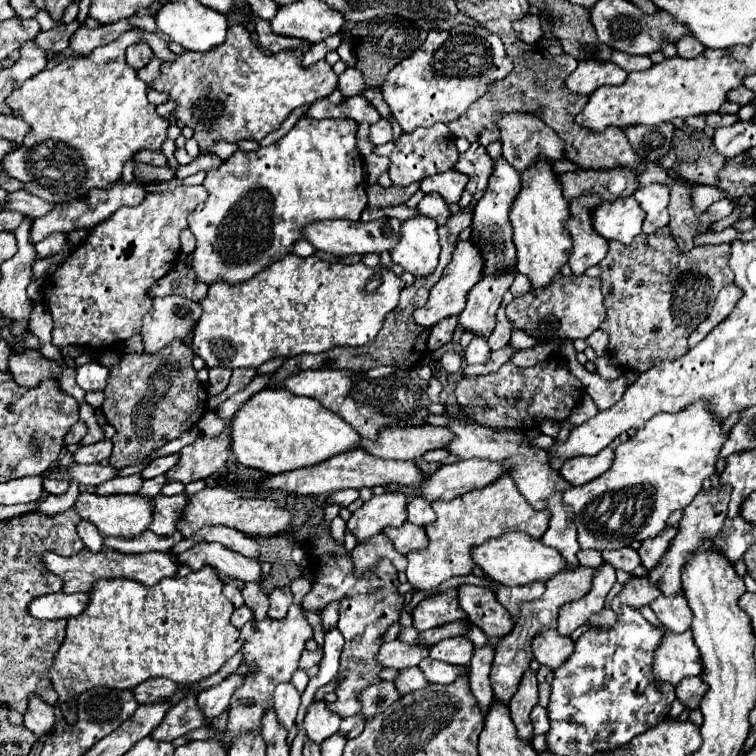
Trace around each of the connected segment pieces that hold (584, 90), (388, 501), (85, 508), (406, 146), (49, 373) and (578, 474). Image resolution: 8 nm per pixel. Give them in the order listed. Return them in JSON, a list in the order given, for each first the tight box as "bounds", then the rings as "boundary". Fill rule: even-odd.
[{"bounds":[566,60,626,96],"boundary":[[[586,60],[580,62],[578,68],[566,78],[566,86],[572,92],[578,94],[586,94],[590,96],[596,88],[600,86],[616,86],[616,84],[624,84],[626,80],[626,72],[612,64],[612,62],[598,62],[598,60]]]},{"bounds":[348,490,408,542],"boundary":[[[398,490],[372,496],[360,510],[352,514],[348,520],[348,530],[358,538],[358,542],[362,542],[370,536],[376,536],[386,526],[400,526],[408,520],[406,504],[406,496]]]},{"bounds":[74,492,152,538],"boundary":[[[82,492],[78,500],[74,502],[74,510],[82,520],[92,522],[102,536],[120,536],[120,538],[130,538],[138,536],[140,532],[148,530],[148,524],[152,522],[152,502],[140,494],[126,496],[126,494],[116,494],[116,496],[96,496],[94,492]]]},{"bounds":[390,124,458,186],"boundary":[[[434,124],[430,128],[416,128],[410,134],[402,134],[396,140],[396,148],[390,154],[390,180],[394,186],[408,186],[412,182],[420,182],[426,174],[440,174],[446,172],[450,168],[454,168],[454,164],[458,162],[458,150],[456,150],[456,142],[448,130],[446,124]]]},{"bounds":[8,350,60,388],"boundary":[[[38,350],[12,352],[8,360],[8,370],[14,376],[14,380],[24,388],[34,388],[44,378],[60,378],[60,366],[44,358]]]},{"bounds":[560,448,614,486],"boundary":[[[604,448],[596,456],[578,456],[578,458],[568,458],[564,466],[560,468],[560,474],[564,480],[568,480],[572,486],[586,484],[598,476],[602,476],[614,462],[614,450]]]}]

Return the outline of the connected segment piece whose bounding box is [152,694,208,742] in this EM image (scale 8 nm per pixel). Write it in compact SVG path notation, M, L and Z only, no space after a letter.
M188 694L180 704L168 710L168 714L164 716L164 722L152 732L152 738L172 742L174 738L202 726L208 726L208 720L196 704L196 694Z

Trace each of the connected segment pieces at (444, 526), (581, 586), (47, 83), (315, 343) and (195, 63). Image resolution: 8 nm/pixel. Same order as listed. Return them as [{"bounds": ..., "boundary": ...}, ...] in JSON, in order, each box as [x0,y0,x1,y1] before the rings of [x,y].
[{"bounds":[406,476,550,590],"boundary":[[[500,476],[492,484],[480,490],[472,490],[468,494],[462,494],[450,502],[436,502],[432,504],[434,512],[438,514],[438,520],[426,526],[426,534],[430,538],[430,546],[418,552],[408,554],[408,568],[406,576],[408,582],[420,590],[434,590],[438,584],[452,576],[464,576],[470,574],[474,568],[470,550],[472,546],[478,546],[490,538],[502,536],[506,530],[520,530],[528,532],[532,538],[540,538],[548,528],[550,510],[534,510],[526,498],[516,490],[516,484],[512,484],[510,476]]]},{"bounds":[490,566,594,704],"boundary":[[[578,566],[574,570],[562,570],[556,576],[552,576],[546,582],[546,592],[542,594],[540,600],[528,602],[528,604],[520,604],[520,614],[516,618],[516,626],[512,630],[512,634],[508,634],[508,638],[498,640],[496,644],[496,656],[492,662],[492,672],[490,672],[490,682],[492,682],[492,690],[494,690],[494,698],[508,704],[512,694],[516,692],[524,672],[530,666],[532,660],[532,638],[542,632],[544,628],[556,628],[556,618],[558,618],[558,608],[566,602],[574,602],[580,600],[582,596],[588,594],[588,588],[592,584],[592,570],[594,568],[584,568]]]},{"bounds":[2,32,170,202],"boundary":[[[126,32],[113,42],[96,48],[90,56],[72,56],[50,70],[44,70],[16,88],[6,104],[18,112],[28,124],[30,132],[22,146],[10,152],[2,166],[4,170],[24,182],[24,190],[46,202],[72,202],[86,196],[90,188],[108,188],[122,174],[122,166],[138,150],[160,150],[166,140],[170,122],[156,114],[156,106],[148,102],[148,86],[138,78],[136,70],[126,64],[126,48],[140,42],[138,32]]]},{"bounds":[192,254,404,370],"boundary":[[[288,254],[242,284],[228,284],[224,280],[212,282],[208,296],[200,300],[202,316],[194,328],[192,350],[206,362],[206,366],[234,370],[256,368],[280,356],[316,354],[334,346],[362,346],[376,338],[384,316],[398,306],[398,296],[404,286],[402,278],[384,266],[368,268],[364,262],[342,264],[320,260],[314,254],[308,258]]]},{"bounds":[152,24,338,152],"boundary":[[[232,24],[220,48],[204,54],[186,50],[162,62],[160,76],[152,88],[168,92],[170,100],[178,102],[174,116],[194,128],[194,140],[204,152],[220,140],[262,140],[266,134],[278,130],[294,108],[330,96],[336,84],[338,76],[326,60],[304,68],[302,52],[298,50],[282,50],[266,56],[252,44],[250,32],[244,26]]]}]

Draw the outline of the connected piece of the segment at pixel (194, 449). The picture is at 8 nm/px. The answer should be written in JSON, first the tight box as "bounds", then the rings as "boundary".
{"bounds":[166,426,230,482],"boundary":[[[230,426],[218,438],[208,438],[204,434],[186,448],[182,448],[182,458],[166,476],[168,482],[196,482],[212,476],[220,468],[224,468],[230,452]]]}

